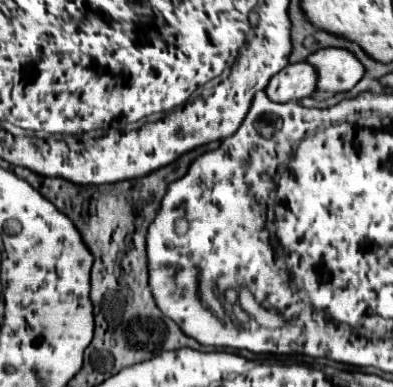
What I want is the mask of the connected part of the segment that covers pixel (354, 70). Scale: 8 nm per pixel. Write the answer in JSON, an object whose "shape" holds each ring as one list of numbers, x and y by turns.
{"shape":[[325,48,307,58,317,72,317,90,323,92,349,92,365,74,361,62,347,50]]}

